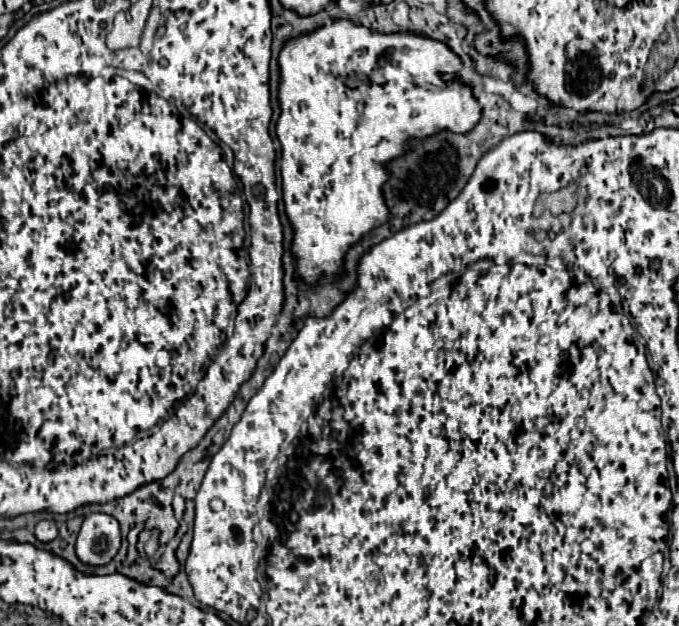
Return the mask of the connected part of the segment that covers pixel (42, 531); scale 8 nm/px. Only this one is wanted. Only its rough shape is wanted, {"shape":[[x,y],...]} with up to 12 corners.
{"shape":[[52,520],[36,524],[34,536],[40,542],[52,542],[58,528]]}

